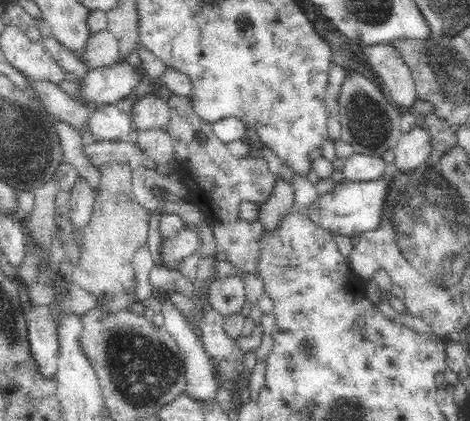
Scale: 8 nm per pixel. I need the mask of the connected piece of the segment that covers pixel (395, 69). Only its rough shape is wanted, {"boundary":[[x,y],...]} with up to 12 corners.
{"boundary":[[387,45],[364,49],[386,99],[400,113],[412,109],[410,70]]}

